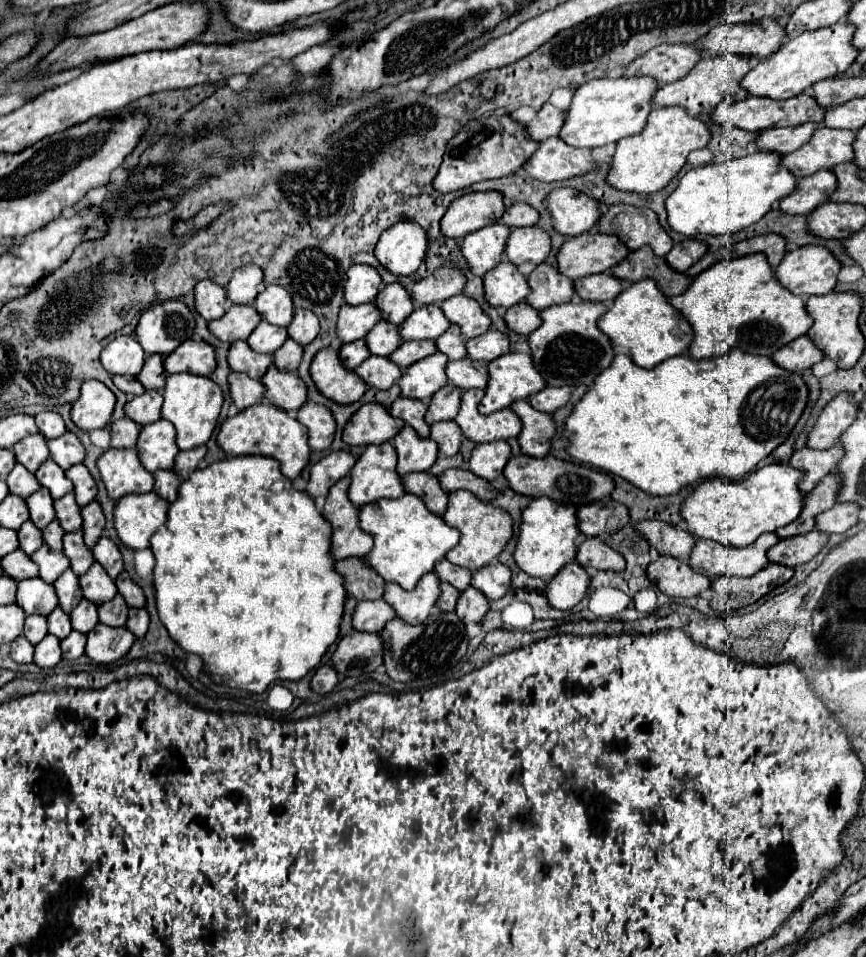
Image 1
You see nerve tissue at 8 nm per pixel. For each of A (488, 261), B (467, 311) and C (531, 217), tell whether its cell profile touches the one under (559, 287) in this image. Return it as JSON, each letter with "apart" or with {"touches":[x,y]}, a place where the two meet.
{"A":"apart","B":"apart","C":"apart"}

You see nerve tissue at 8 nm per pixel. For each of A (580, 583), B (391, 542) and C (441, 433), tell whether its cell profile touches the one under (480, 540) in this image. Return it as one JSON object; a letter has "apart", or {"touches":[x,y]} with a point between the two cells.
{"A":"apart","B":{"touches":[456,530]},"C":"apart"}

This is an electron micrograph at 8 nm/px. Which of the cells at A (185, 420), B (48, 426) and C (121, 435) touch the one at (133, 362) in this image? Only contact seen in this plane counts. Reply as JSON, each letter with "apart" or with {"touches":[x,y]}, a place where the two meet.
{"A":"apart","B":"apart","C":"apart"}

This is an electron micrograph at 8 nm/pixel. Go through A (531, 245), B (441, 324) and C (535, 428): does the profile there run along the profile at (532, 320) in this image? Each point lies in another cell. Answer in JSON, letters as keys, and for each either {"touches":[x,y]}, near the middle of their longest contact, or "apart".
{"A":"apart","B":"apart","C":"apart"}

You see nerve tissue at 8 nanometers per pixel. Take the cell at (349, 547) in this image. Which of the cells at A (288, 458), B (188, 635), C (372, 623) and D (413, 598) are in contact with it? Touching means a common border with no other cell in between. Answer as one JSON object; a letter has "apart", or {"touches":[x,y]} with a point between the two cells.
{"A":"apart","B":{"touches":[329,536]},"C":"apart","D":"apart"}

